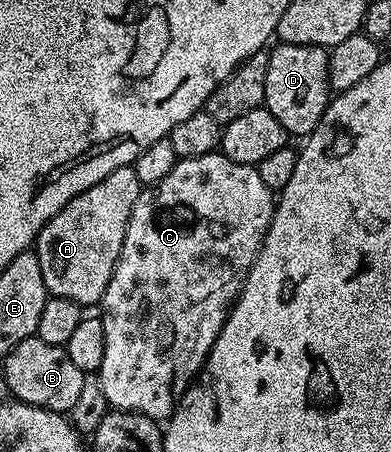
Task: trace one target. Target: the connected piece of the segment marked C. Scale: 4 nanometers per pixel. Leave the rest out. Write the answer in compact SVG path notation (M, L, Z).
M220 151L198 157L180 158L177 165L171 167L171 175L167 175L167 179L163 179L154 189L142 188L141 198L133 205L129 216L127 235L123 239L123 247L119 251L115 271L107 283L107 291L101 296L99 302L103 336L107 338L107 348L103 350L103 363L99 370L99 378L101 377L101 393L105 396L109 407L114 410L122 409L128 413L142 413L158 423L172 417L174 409L177 408L177 402L180 401L186 389L193 384L198 374L202 372L207 355L227 319L229 310L233 308L234 301L241 293L241 284L249 274L249 269L261 249L261 240L269 229L274 204L274 190L269 189L267 183L263 183L263 179L259 179L257 168L252 165L235 163L231 159L227 159L225 154Z

